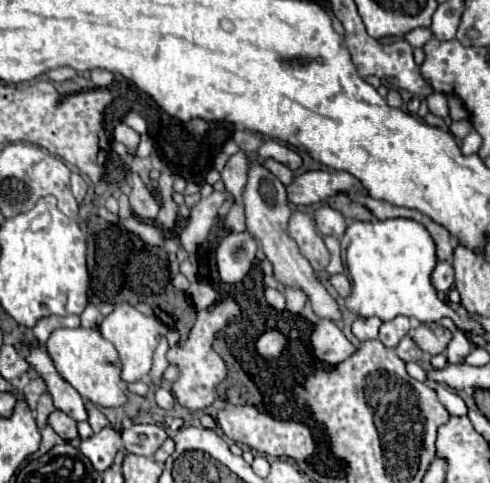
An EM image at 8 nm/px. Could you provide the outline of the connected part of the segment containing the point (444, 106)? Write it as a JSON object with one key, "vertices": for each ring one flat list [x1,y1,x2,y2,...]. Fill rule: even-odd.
{"vertices":[[431,93,427,97,427,103,429,103,429,111,433,115,439,115,439,117,447,117,449,115,449,103,447,103,447,95,443,93]]}

